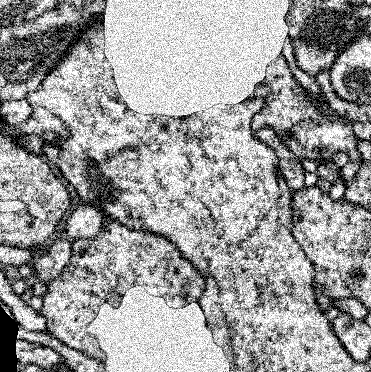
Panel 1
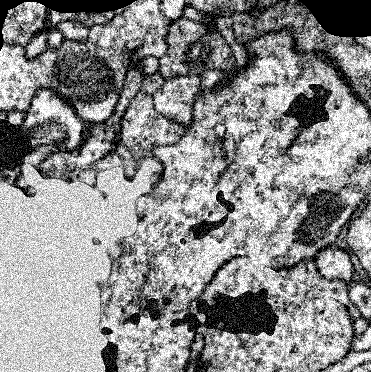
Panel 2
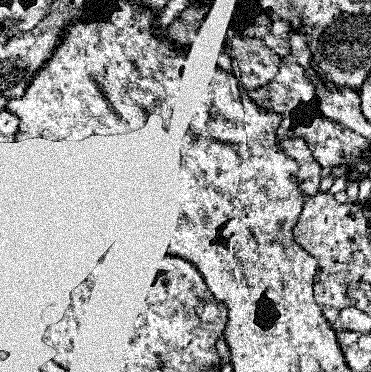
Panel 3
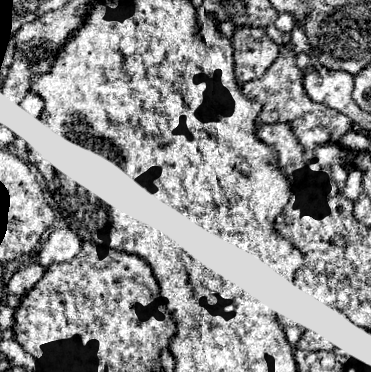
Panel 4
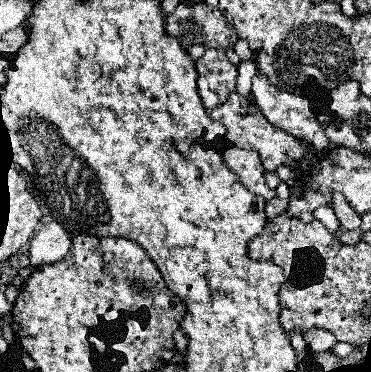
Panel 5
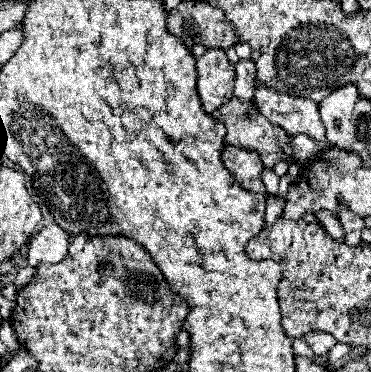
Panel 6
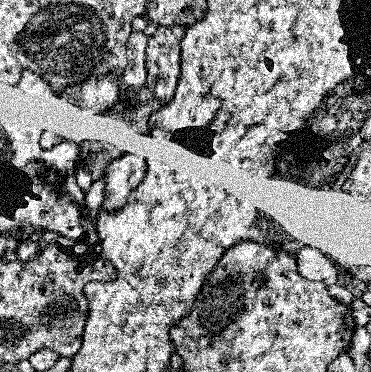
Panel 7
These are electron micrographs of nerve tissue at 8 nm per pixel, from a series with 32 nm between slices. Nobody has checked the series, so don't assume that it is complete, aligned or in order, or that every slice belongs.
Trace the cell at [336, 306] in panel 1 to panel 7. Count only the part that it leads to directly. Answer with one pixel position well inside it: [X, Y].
[41, 360]

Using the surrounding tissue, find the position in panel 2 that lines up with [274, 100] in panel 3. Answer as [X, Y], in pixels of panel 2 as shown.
[163, 137]

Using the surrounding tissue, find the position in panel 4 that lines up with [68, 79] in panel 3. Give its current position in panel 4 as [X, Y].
[97, 61]

